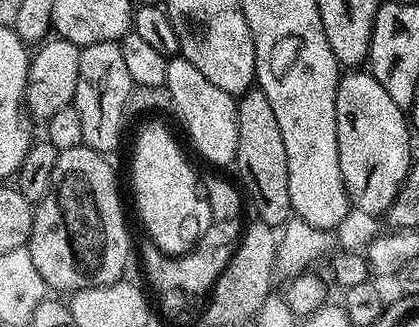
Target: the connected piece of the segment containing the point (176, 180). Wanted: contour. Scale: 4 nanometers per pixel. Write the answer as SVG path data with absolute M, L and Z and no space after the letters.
M152 124L140 132L136 149L132 152L132 188L136 191L136 212L144 223L146 236L155 242L169 256L181 256L191 251L206 234L206 228L213 222L210 206L202 195L198 173L184 157L180 144L160 124Z

